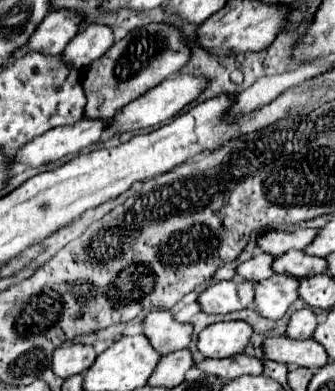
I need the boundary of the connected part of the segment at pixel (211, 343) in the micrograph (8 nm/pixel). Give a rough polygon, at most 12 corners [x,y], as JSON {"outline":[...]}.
{"outline":[[226,321],[198,335],[206,357],[234,357],[250,345],[246,321]]}

